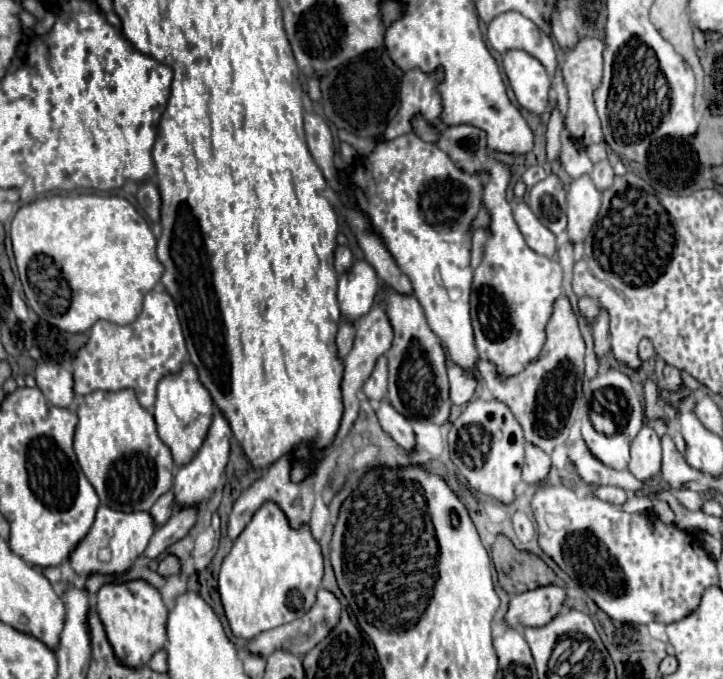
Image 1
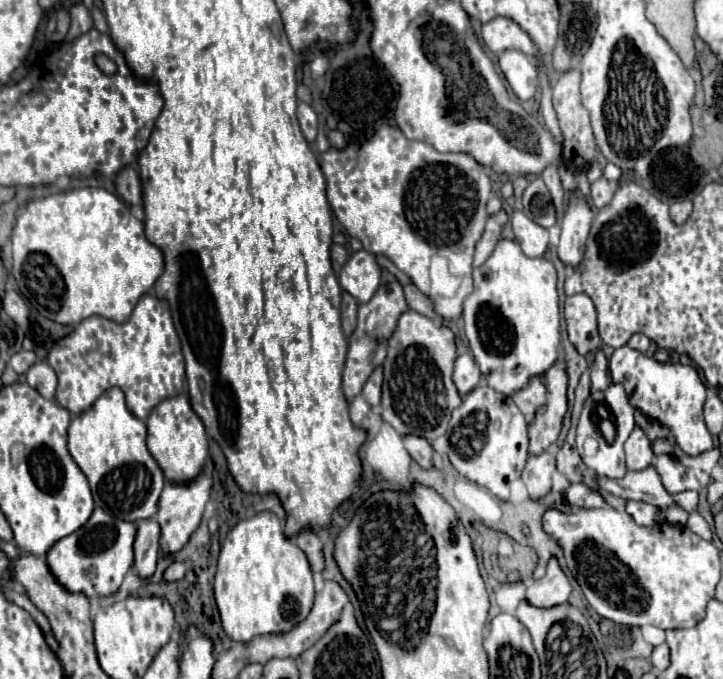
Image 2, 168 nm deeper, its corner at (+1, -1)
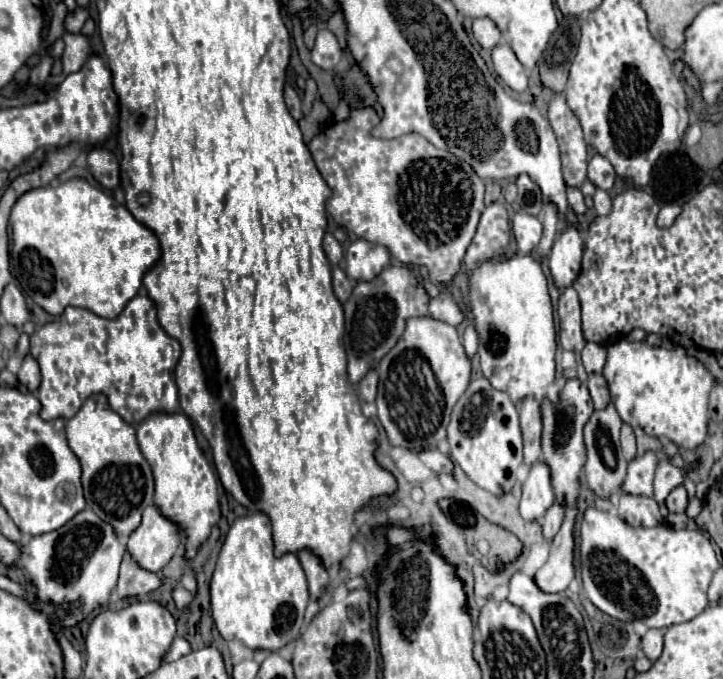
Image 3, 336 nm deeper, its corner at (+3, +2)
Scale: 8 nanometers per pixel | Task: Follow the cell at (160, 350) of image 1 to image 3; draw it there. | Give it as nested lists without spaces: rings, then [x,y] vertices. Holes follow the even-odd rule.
[[[135,295],[119,317],[103,319],[81,307],[67,307],[53,323],[31,335],[31,355],[41,367],[39,403],[41,419],[69,419],[91,395],[105,395],[107,405],[123,421],[137,427],[147,415],[179,409],[173,369],[181,357],[179,343],[169,337],[159,321],[153,301]]]

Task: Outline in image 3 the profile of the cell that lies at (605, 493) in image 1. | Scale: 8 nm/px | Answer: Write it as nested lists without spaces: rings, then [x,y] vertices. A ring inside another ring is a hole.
[[[555,503],[555,505],[545,513],[545,517],[541,519],[543,537],[545,537],[547,541],[551,541],[551,539],[555,537],[555,533],[559,531],[559,527],[561,527],[561,523],[563,523],[563,513],[565,513],[565,507]]]

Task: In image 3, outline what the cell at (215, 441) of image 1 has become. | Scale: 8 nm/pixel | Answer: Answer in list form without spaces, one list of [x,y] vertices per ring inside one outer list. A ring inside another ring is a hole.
[[[149,505],[141,515],[139,527],[129,535],[127,551],[139,567],[157,573],[171,561],[181,539],[181,529],[161,517],[155,505]]]

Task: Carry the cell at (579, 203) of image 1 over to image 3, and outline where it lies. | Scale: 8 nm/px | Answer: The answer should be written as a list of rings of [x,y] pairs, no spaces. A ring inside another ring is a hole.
[[[565,227],[553,243],[549,255],[549,269],[557,289],[567,289],[579,275],[583,257],[583,239],[575,227]]]

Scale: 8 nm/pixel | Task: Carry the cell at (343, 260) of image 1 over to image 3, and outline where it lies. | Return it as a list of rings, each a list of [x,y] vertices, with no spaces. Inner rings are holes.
[[[327,233],[323,237],[323,249],[325,249],[325,255],[331,261],[331,265],[339,265],[341,263],[341,259],[343,259],[343,247],[339,245],[339,241],[331,233]]]

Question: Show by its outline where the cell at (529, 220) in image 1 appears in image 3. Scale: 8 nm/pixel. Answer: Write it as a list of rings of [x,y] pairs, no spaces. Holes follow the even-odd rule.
[[[517,211],[513,217],[513,235],[521,253],[531,253],[541,239],[541,221],[535,215]]]

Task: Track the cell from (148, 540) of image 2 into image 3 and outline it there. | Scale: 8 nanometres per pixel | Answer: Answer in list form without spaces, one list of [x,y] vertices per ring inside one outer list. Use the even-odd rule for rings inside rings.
[[[125,553],[123,563],[121,563],[119,581],[117,581],[117,595],[121,599],[125,599],[125,597],[139,597],[141,593],[147,595],[147,593],[155,591],[159,585],[161,585],[161,581],[159,581],[159,577],[155,573],[149,573],[145,569],[141,569],[129,557],[129,553]]]

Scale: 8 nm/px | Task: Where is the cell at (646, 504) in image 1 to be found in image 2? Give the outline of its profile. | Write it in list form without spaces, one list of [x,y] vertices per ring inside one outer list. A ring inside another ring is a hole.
[[[627,502],[627,512],[633,516],[633,520],[641,526],[653,526],[657,520],[657,508],[643,502]]]

